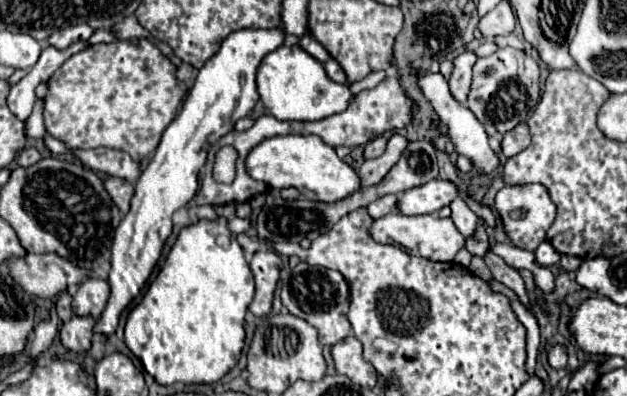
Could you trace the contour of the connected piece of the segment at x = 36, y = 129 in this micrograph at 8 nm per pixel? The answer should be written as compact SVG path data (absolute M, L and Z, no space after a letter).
M41 99L35 103L33 113L25 121L25 129L27 129L27 137L43 137L45 135L47 129L43 123L43 101Z

